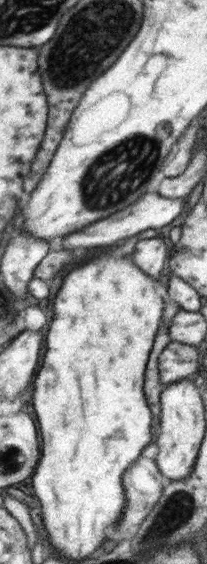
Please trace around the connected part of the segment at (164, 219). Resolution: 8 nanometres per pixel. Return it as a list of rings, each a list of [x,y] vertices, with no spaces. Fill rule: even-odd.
[[[157,193],[143,194],[136,202],[129,204],[126,208],[103,218],[102,220],[93,222],[85,226],[79,231],[66,235],[63,238],[62,248],[68,250],[76,250],[76,248],[94,248],[94,246],[104,246],[104,244],[114,244],[116,240],[121,238],[130,238],[136,236],[143,230],[154,228],[161,229],[163,226],[170,224],[178,218],[179,214],[186,209],[184,198],[166,198]]]

